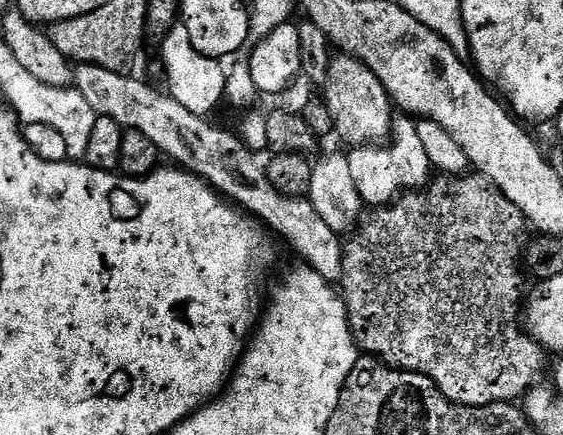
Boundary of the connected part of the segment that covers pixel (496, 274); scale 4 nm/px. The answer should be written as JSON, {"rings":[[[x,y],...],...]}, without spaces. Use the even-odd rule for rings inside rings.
{"rings":[[[441,175],[428,187],[420,191],[406,192],[396,201],[374,208],[370,213],[373,214],[369,218],[366,216],[356,226],[355,232],[348,238],[350,241],[344,242],[343,271],[339,282],[339,292],[345,299],[349,326],[353,338],[357,341],[358,350],[381,364],[388,365],[390,369],[405,369],[408,373],[430,377],[437,384],[437,390],[442,397],[454,401],[457,405],[493,405],[496,401],[513,403],[524,398],[525,394],[538,384],[537,376],[545,369],[547,353],[518,322],[518,326],[513,322],[516,317],[518,320],[519,306],[523,301],[521,273],[523,277],[523,254],[527,249],[527,222],[519,207],[515,207],[515,203],[511,203],[511,199],[507,199],[507,195],[503,195],[503,191],[499,191],[499,187],[495,187],[495,183],[491,183],[486,177]]]}

